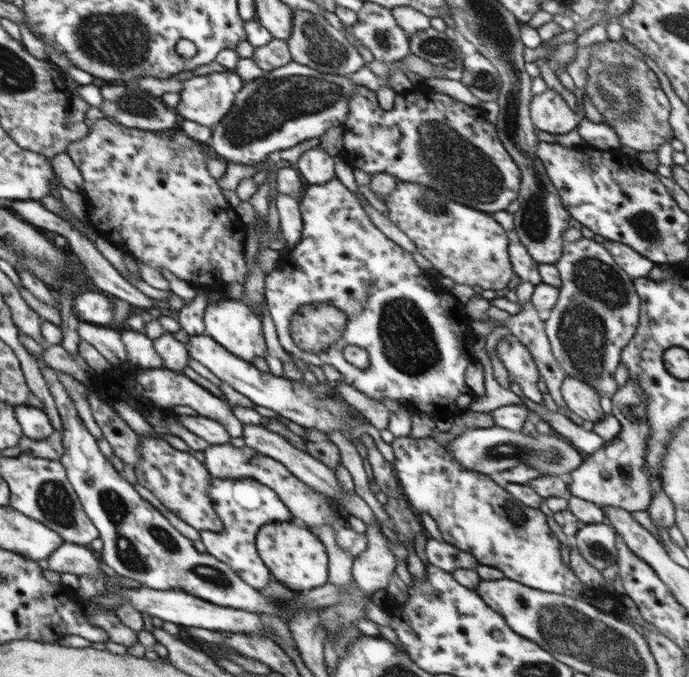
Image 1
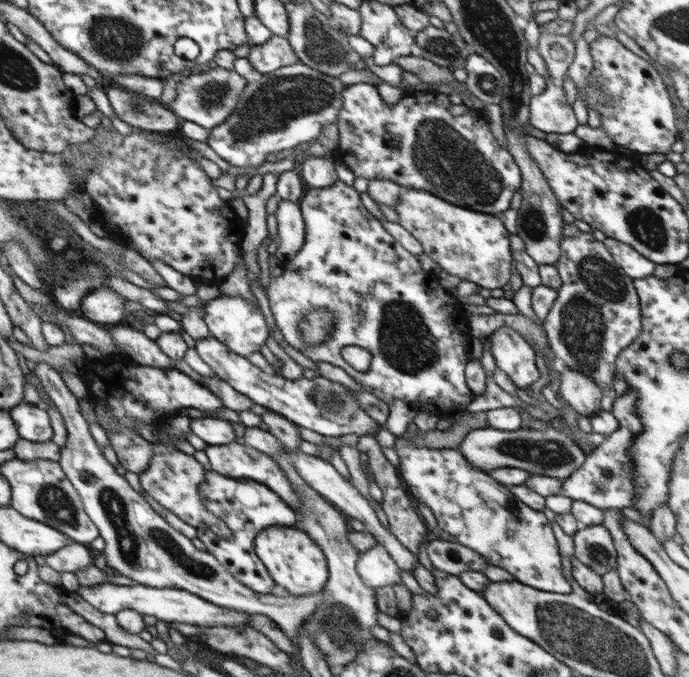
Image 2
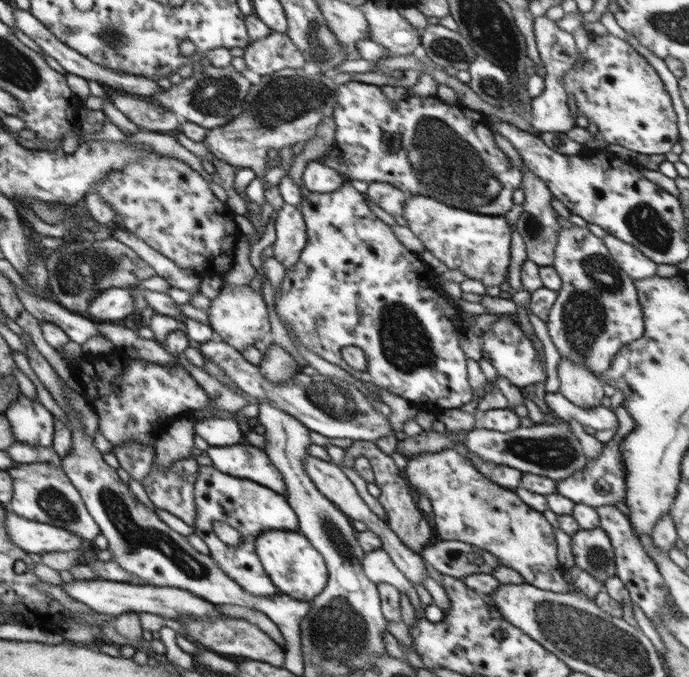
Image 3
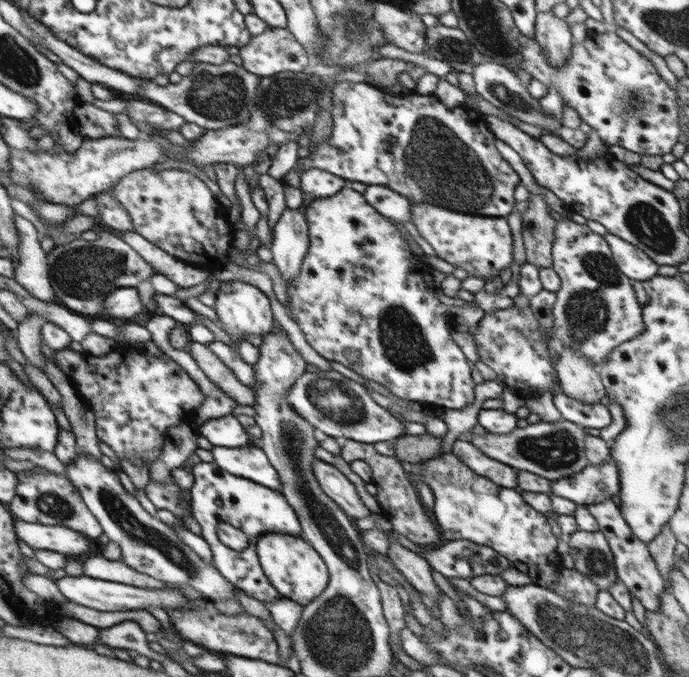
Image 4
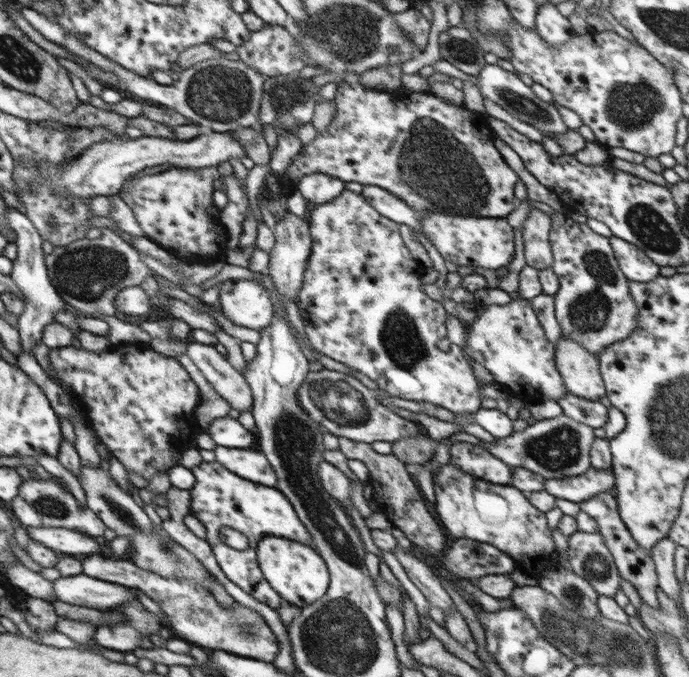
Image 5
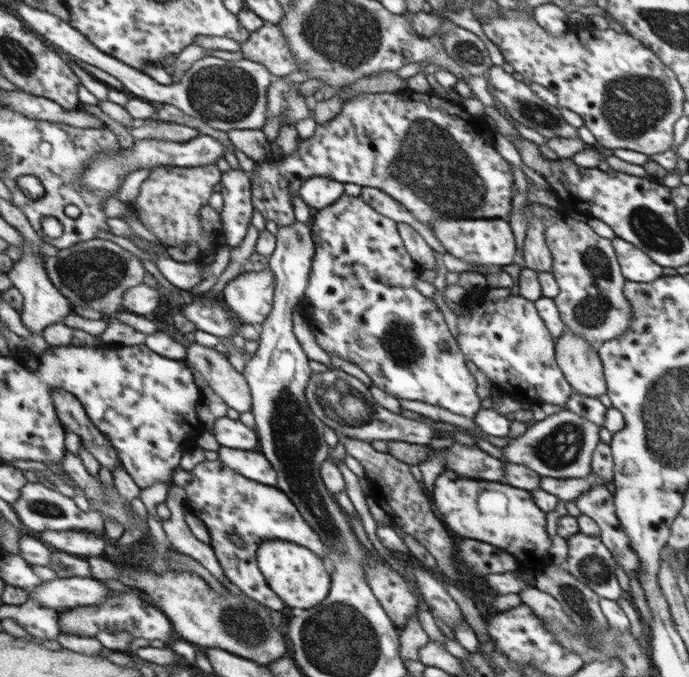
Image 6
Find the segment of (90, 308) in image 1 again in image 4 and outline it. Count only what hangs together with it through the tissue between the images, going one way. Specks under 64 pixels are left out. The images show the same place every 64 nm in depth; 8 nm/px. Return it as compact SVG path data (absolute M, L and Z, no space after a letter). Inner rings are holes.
M136 287L120 288L108 295L104 301L102 314L97 318L130 318L144 311L140 294Z

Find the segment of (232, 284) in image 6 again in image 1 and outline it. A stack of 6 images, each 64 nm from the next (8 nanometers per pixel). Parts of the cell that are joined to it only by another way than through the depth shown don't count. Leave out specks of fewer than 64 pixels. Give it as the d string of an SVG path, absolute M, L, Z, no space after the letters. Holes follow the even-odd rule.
M226 298L224 301L211 302L203 318L205 334L212 337L219 345L229 350L234 356L252 363L255 358L266 356L266 343L262 333L262 321L247 304L238 299Z

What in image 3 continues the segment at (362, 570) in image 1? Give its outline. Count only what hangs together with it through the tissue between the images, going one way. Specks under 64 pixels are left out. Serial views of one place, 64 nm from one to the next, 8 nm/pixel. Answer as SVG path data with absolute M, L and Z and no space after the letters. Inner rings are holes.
M384 549L372 550L367 552L362 559L362 566L366 576L374 581L390 583L399 591L408 595L410 602L415 606L417 616L424 615L425 605L420 601L413 584L398 570L398 567L390 560Z

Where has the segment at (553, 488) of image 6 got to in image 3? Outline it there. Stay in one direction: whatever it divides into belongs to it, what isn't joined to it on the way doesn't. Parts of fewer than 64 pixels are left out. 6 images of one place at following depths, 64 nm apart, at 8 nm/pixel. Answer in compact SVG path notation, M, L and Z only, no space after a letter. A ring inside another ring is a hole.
M623 405L614 410L614 414L619 421L618 431L612 437L612 441L602 446L600 456L587 460L584 468L578 470L574 475L557 481L557 492L566 498L572 499L575 504L582 502L596 508L606 505L615 506L616 502L625 503L625 496L627 495L626 467L624 467L624 461L622 461L620 445L623 443L624 438L634 430L636 423L634 423L634 420L628 414L628 410Z

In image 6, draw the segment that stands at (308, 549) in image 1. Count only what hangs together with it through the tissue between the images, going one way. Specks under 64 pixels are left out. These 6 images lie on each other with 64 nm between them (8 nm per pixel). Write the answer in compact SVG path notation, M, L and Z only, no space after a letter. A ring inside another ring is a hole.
M266 540L257 547L257 565L268 586L284 601L285 606L299 611L320 604L329 593L331 574L328 566L311 550L284 540Z

